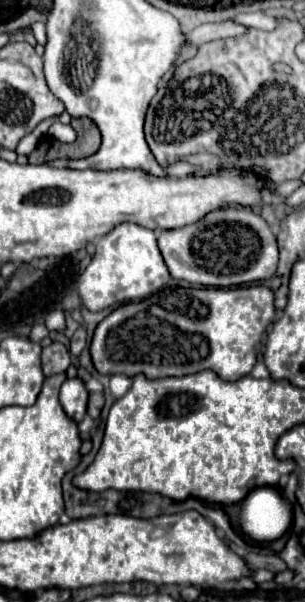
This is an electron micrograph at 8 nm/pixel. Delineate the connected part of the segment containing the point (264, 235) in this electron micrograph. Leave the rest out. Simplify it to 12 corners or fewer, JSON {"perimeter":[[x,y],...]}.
{"perimeter":[[250,210],[158,232],[172,278],[228,288],[268,280],[278,244]]}

